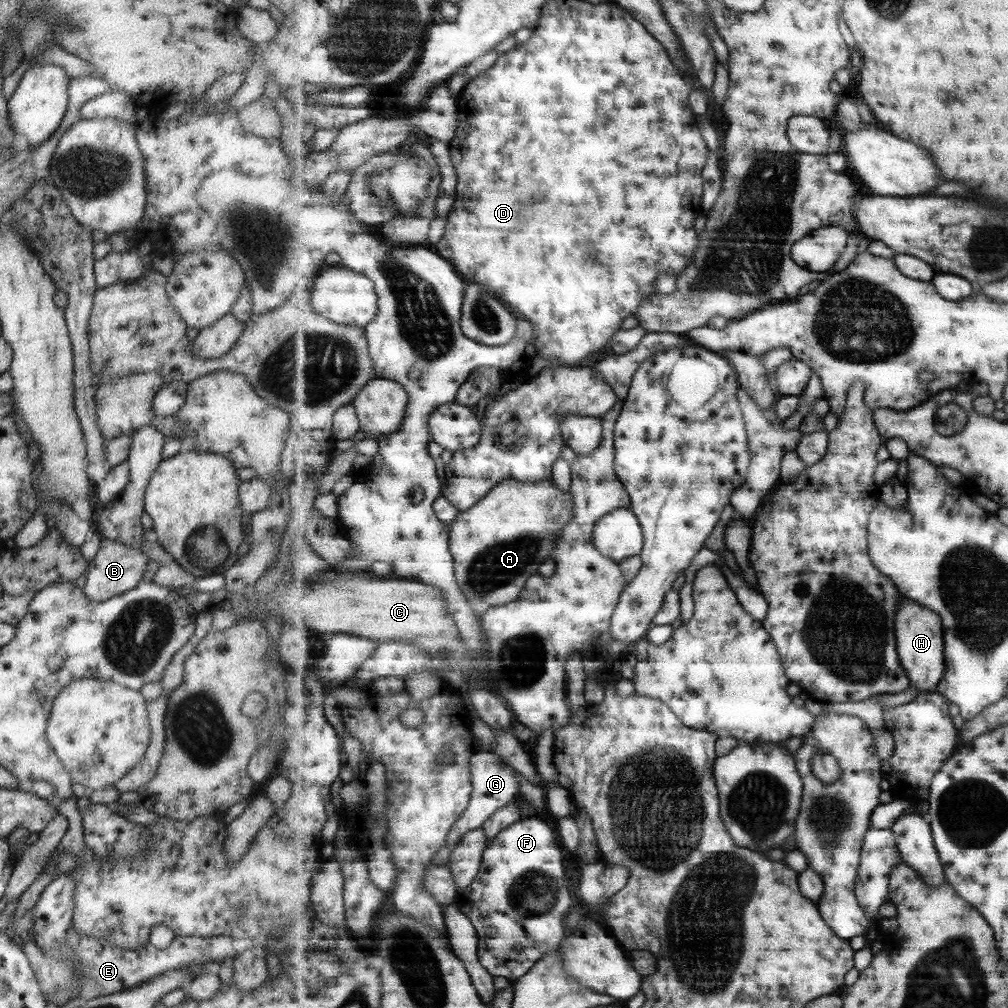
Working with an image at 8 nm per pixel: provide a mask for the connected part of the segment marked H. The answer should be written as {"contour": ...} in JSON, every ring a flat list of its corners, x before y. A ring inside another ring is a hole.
{"contour":[[903,597,895,620,898,654,912,687,926,695,934,695,947,672,945,656,945,630,941,616,930,608,921,607,910,598]]}

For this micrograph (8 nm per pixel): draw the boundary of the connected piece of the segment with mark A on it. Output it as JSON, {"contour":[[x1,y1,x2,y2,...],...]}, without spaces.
{"contour":[[504,480,473,508,460,511,457,520,451,524,450,549,456,562,456,578,471,606,482,602,487,602,490,607,515,602,527,581,533,575,540,574,540,566,554,558,556,542,564,528,575,518,574,508,574,494,570,490,560,489,553,480]]}

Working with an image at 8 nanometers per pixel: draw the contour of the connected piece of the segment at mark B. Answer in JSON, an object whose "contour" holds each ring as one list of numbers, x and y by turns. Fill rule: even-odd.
{"contour":[[101,537,99,548,92,560,89,561,85,574,86,581,84,582,82,591,89,599,89,602,97,604,105,602,108,598,120,595,122,592,133,588,141,581,148,561,148,558,140,550,132,549,125,543]]}

